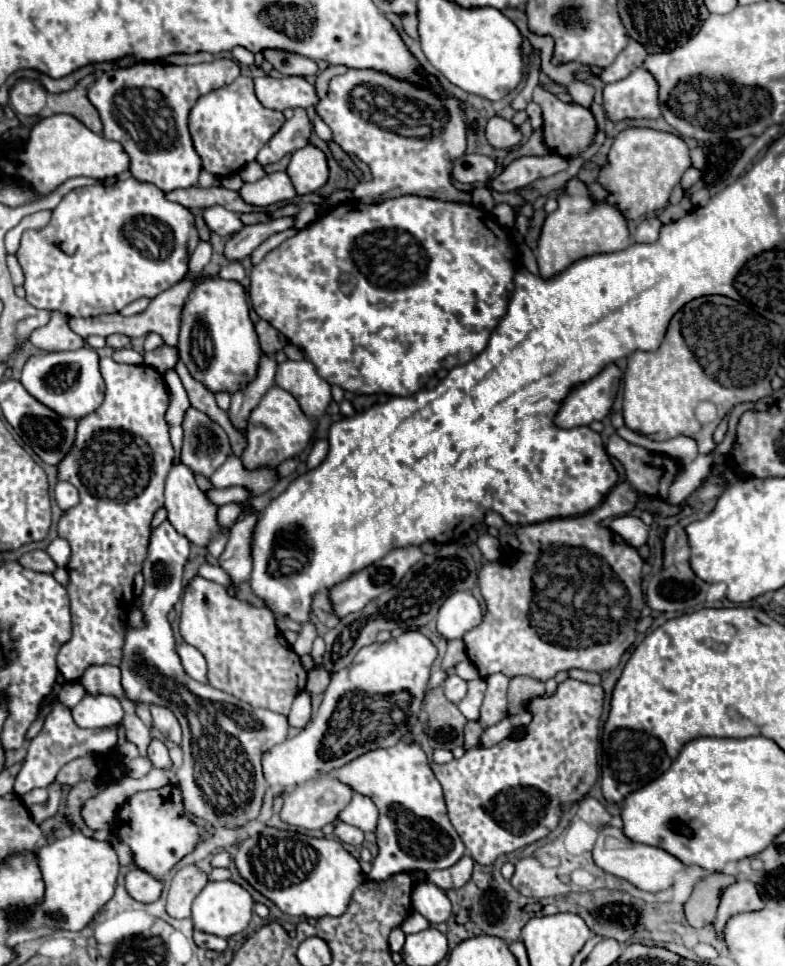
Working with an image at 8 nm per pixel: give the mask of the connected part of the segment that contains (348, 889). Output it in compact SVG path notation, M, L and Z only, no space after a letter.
M263 824L241 844L235 864L239 874L255 890L273 900L281 912L307 918L341 916L347 910L353 890L365 880L359 862L337 840L283 832Z

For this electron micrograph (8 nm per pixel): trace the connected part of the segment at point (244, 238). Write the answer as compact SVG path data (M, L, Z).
M295 216L289 218L277 218L277 220L269 220L263 224L253 224L253 226L245 226L243 230L239 230L237 234L231 236L231 240L227 240L225 244L225 256L231 260L243 260L245 256L249 256L261 242L265 242L269 236L283 232L287 228L293 228L295 224Z

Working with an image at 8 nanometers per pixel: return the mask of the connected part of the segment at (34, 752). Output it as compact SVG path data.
M57 700L53 704L53 710L47 714L41 732L31 740L23 768L19 770L19 774L15 778L15 794L23 796L25 792L29 792L33 788L45 788L47 784L51 784L55 780L55 774L63 764L75 760L75 758L83 758L83 756L95 758L95 756L103 754L107 748L119 750L123 746L123 742L125 742L125 734L123 734L121 724L113 726L109 730L83 730L73 722L71 710Z

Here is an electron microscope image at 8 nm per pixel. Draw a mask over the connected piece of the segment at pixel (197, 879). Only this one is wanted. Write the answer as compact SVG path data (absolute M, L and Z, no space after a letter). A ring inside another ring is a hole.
M197 866L181 868L171 882L169 896L167 896L167 912L173 918L191 918L191 904L195 896L205 888L209 882L207 874Z

